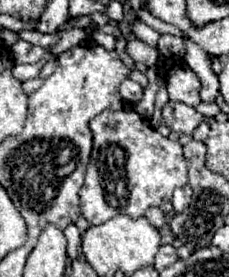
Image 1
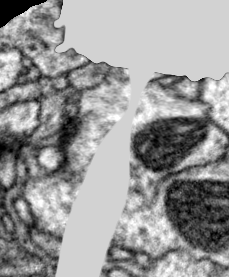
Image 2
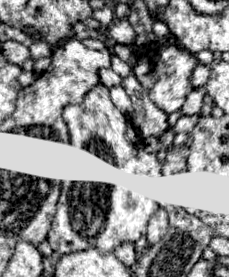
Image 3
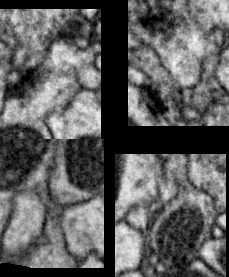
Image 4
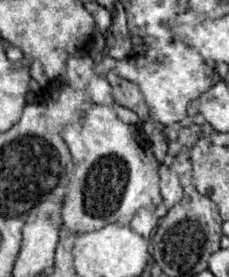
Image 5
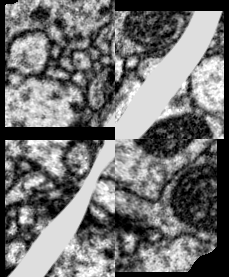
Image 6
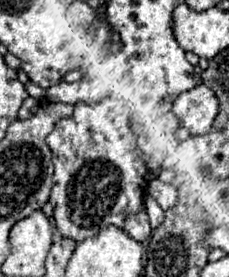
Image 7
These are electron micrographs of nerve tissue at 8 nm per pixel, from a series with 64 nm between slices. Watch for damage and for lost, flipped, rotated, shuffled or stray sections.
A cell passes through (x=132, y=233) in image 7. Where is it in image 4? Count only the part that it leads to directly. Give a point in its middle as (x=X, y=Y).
(x=140, y=216)

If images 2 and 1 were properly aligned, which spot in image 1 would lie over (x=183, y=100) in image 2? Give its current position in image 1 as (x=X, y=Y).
(x=146, y=206)

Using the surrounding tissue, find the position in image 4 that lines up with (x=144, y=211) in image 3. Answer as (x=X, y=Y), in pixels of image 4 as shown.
(x=152, y=185)

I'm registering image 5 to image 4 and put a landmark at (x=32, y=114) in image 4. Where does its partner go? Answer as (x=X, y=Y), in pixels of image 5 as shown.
(x=50, y=127)

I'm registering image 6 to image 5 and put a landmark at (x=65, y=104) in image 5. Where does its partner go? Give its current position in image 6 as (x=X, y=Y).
(x=129, y=205)

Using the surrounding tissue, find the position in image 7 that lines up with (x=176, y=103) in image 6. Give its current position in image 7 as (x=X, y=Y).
(x=123, y=217)

